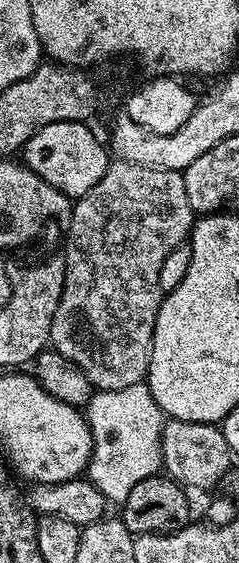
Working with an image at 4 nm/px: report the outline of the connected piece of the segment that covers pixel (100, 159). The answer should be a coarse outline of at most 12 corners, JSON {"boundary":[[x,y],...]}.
{"boundary":[[90,124],[41,127],[22,160],[66,197],[105,175],[109,149]]}

